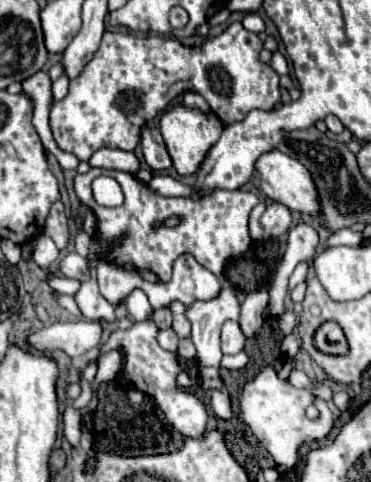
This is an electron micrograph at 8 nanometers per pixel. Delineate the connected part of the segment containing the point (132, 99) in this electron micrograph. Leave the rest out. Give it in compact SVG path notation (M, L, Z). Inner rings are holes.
M232 23L222 35L206 39L202 45L182 45L178 39L148 35L138 37L122 31L106 31L102 37L100 49L94 53L90 63L84 67L78 79L70 81L68 95L54 103L50 111L52 135L62 151L74 153L80 161L88 161L90 155L102 147L134 151L140 143L142 127L160 115L166 105L186 91L200 93L212 111L226 123L238 123L246 119L252 109L272 111L280 103L280 85L278 75L272 67L260 63L262 41L256 33L250 33L242 23Z

